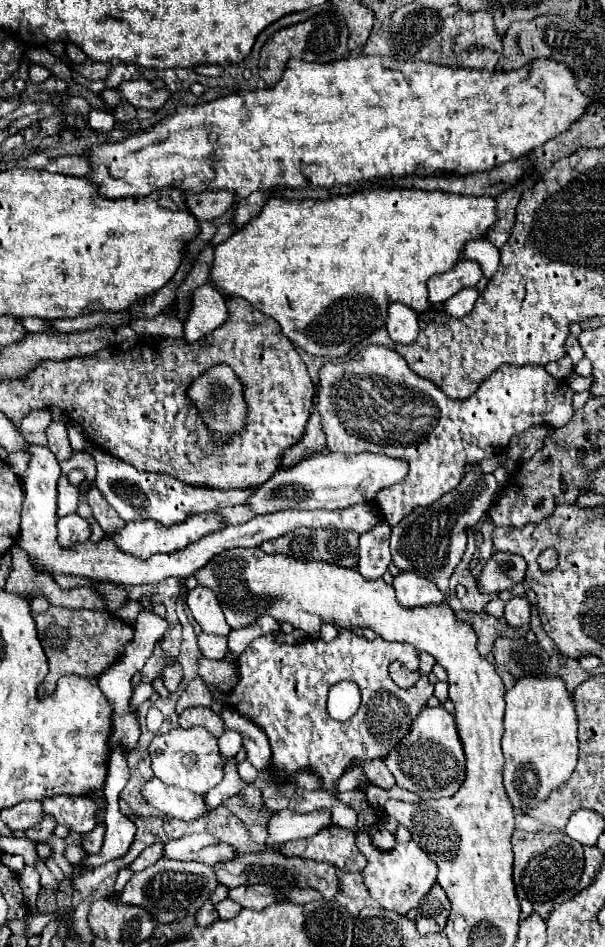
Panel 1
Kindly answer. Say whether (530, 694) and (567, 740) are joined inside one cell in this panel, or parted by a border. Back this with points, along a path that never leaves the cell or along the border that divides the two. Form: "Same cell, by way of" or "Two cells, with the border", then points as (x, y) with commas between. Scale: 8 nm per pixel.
Same cell, by way of (563, 736)

